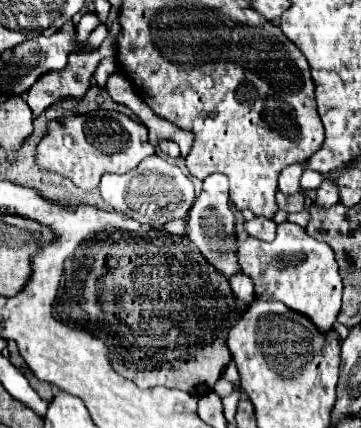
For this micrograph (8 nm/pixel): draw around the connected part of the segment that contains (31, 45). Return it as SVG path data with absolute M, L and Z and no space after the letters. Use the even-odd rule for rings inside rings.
M68 22L64 28L56 30L56 32L50 34L50 36L42 36L42 34L40 34L40 36L36 36L36 38L30 38L30 40L18 44L18 46L14 48L14 58L12 58L12 62L24 62L24 64L30 64L30 74L22 78L22 86L20 86L20 84L14 84L12 78L4 78L4 80L2 80L2 92L6 92L6 94L10 94L10 92L12 92L12 94L24 94L24 92L36 82L36 78L42 76L44 72L64 68L64 62L66 62L66 58L68 58L70 52L76 52L76 50L78 50L78 52L88 52L88 50L92 52L92 50L96 50L96 48L104 42L106 34L108 34L106 26L100 24L100 26L88 36L86 44L82 46L82 44L78 44L78 34L76 34L74 24Z

